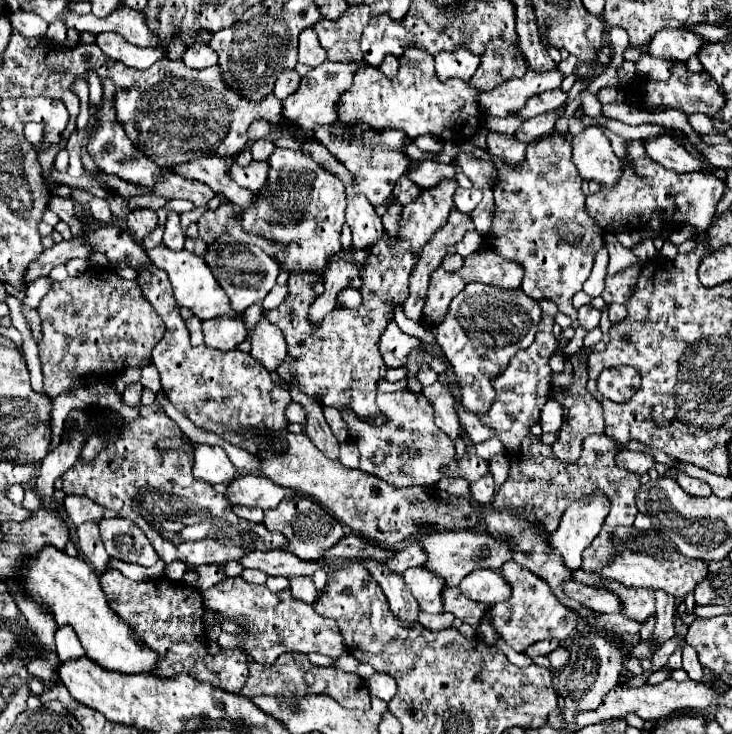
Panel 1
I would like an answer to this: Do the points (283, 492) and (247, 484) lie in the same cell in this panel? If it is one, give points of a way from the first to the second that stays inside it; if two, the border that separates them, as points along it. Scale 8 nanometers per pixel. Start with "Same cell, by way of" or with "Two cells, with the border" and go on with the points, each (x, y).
Same cell, by way of (265, 489)

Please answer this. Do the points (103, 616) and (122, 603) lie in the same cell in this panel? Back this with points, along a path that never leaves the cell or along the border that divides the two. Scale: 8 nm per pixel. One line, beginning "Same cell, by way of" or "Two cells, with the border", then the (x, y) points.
Two cells, with the border (100, 576), (100, 584), (109, 602), (109, 607), (127, 625), (131, 626), (131, 629), (135, 631), (138, 638), (141, 638), (158, 655), (155, 673)

